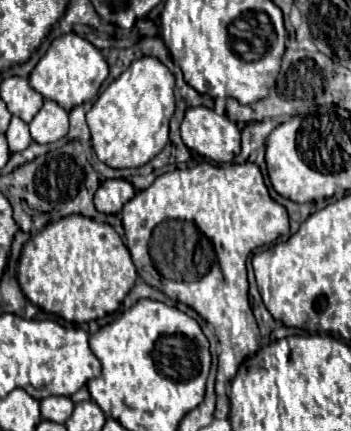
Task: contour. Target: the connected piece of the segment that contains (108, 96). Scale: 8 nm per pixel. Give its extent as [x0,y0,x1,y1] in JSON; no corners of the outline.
[86,58,174,168]

